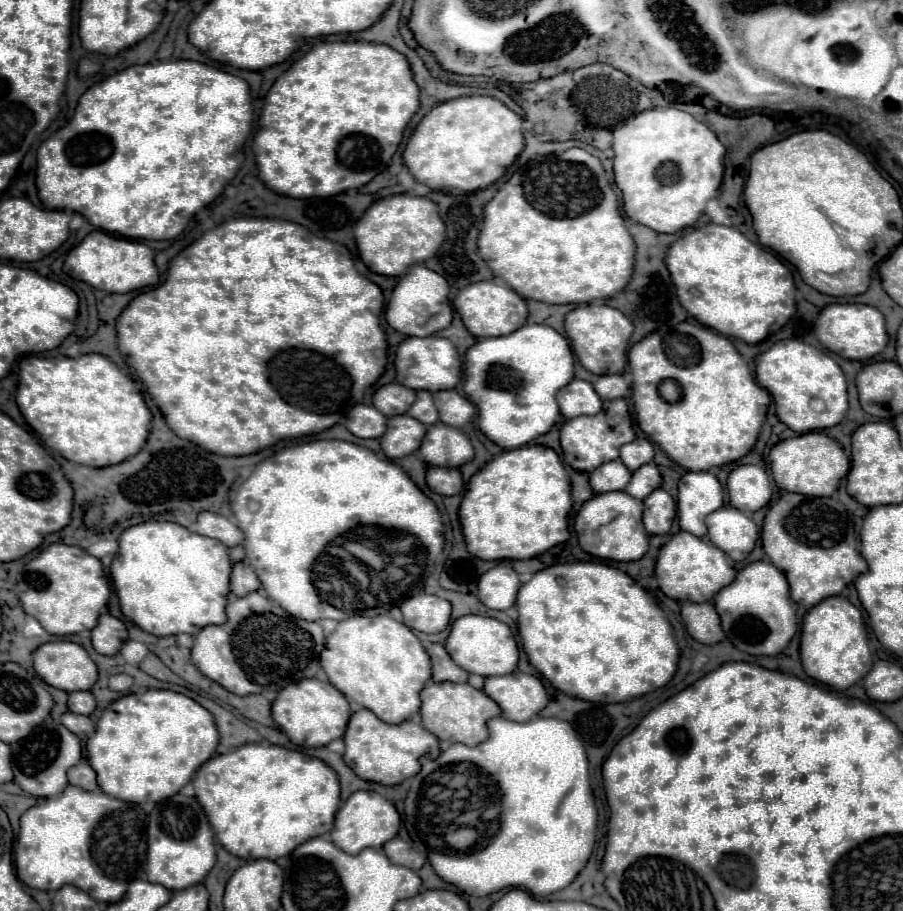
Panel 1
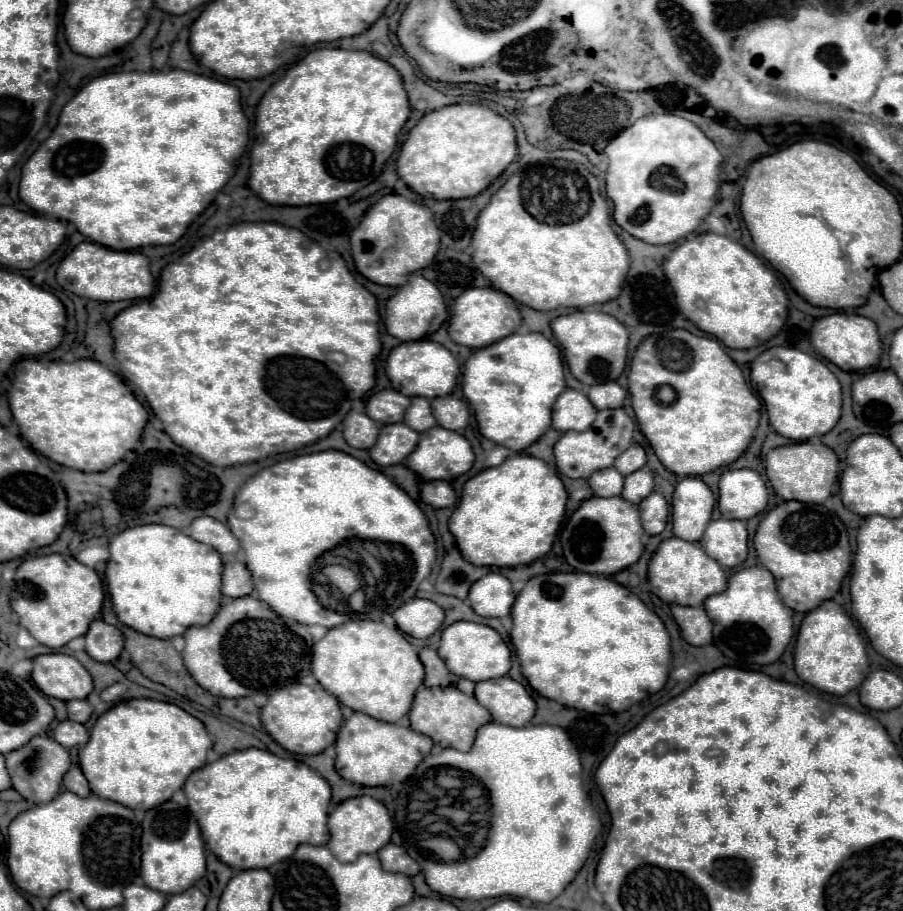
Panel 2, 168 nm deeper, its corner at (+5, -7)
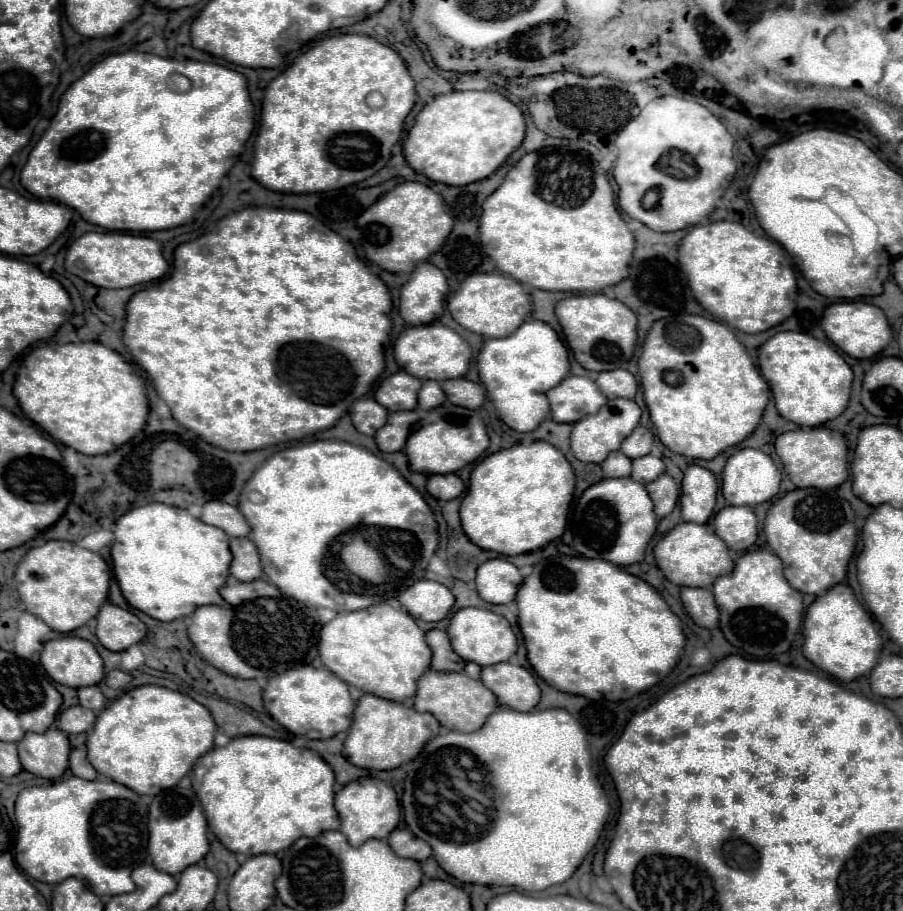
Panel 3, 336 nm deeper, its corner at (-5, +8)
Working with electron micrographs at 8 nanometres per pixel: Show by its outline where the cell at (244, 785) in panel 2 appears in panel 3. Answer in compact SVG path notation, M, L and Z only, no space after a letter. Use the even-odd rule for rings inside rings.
M245 735L225 747L213 747L189 773L203 805L209 829L233 853L261 855L291 847L299 837L317 837L321 831L339 829L333 807L333 769L311 749L297 749L289 741Z

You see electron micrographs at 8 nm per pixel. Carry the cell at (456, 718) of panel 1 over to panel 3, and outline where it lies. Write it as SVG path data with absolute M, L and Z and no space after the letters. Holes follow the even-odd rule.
M425 671L417 681L415 709L421 713L431 713L437 721L449 729L459 733L473 733L483 727L485 719L497 709L497 697L483 687L481 681L471 679L465 671L461 673L441 673L441 671Z

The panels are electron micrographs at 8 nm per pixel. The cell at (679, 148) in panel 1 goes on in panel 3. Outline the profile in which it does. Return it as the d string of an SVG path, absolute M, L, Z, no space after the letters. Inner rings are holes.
M671 95L653 99L619 131L615 145L619 157L615 161L613 177L619 185L619 207L631 219L645 223L653 231L679 231L705 221L735 175L733 137L709 109L695 101Z

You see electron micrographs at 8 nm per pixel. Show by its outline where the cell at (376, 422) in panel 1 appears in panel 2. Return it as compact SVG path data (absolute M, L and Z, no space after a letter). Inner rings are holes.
M349 412L343 420L343 436L349 446L369 450L379 436L379 424L367 414Z

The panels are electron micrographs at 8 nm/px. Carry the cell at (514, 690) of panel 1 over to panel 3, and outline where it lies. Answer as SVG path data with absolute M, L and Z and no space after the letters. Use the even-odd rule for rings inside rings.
M509 661L483 667L481 681L497 695L501 705L521 713L531 711L541 699L541 689L535 677L521 665Z

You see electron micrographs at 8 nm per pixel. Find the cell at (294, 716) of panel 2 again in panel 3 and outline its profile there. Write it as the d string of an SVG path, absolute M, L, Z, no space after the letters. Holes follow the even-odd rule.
M311 665L287 669L269 679L263 691L263 701L273 719L277 719L287 731L307 739L331 739L337 733L347 731L355 709L347 683L335 677L329 669L315 669Z

